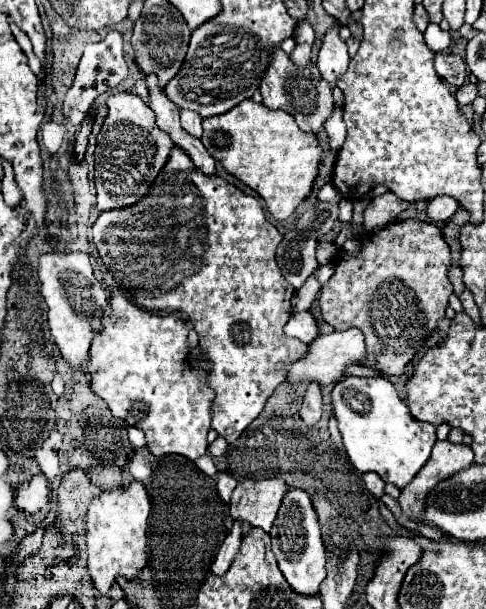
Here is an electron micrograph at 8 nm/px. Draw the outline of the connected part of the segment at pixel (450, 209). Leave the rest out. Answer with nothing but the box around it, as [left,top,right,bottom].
[427,195,459,222]

